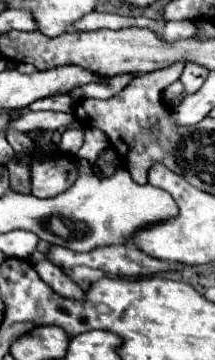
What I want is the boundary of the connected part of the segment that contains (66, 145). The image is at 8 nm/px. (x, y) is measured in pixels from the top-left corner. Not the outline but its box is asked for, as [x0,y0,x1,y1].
[59,129,83,155]

